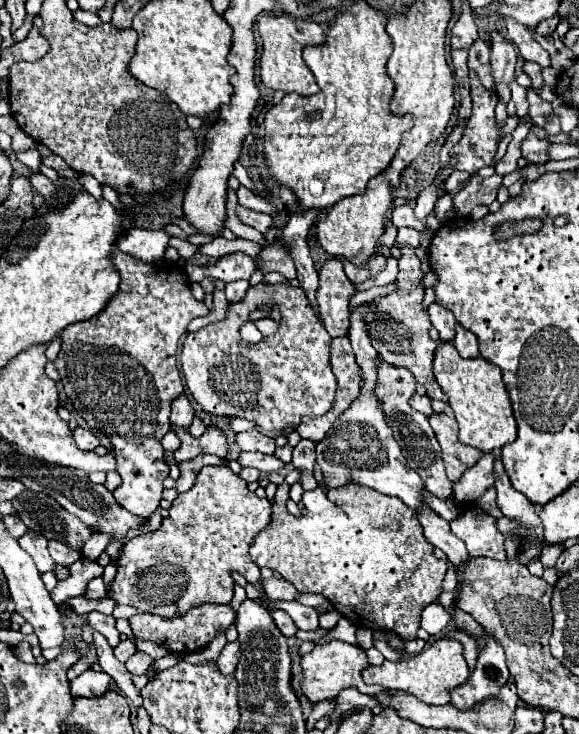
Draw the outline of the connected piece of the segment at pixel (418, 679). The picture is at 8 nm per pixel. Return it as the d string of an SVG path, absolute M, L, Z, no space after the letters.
M445 637L437 639L431 647L427 647L425 651L421 651L415 657L399 659L395 663L385 661L379 667L369 665L363 671L363 681L367 685L377 683L385 689L401 689L401 691L415 695L423 703L431 703L431 705L447 705L451 701L449 691L455 685L463 685L463 681L467 681L467 677L469 677L469 667L463 657L463 645L457 639L445 639Z

